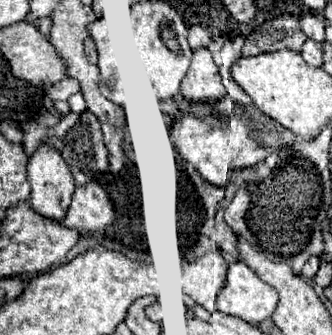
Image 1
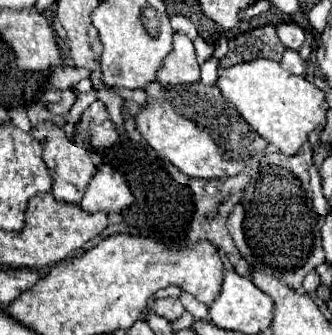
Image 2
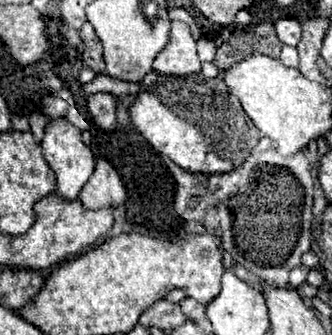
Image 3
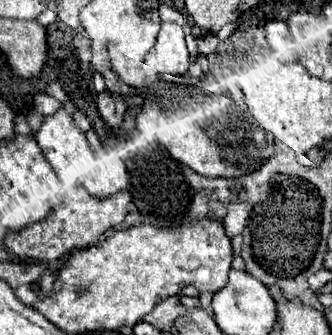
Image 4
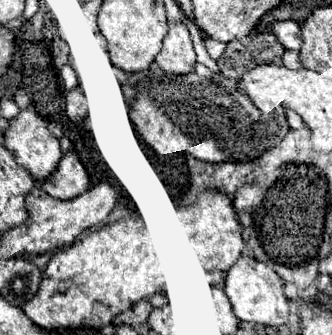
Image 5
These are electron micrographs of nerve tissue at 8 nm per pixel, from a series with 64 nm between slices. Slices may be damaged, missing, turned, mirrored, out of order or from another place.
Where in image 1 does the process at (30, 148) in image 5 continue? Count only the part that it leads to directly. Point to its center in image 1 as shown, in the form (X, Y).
(52, 186)

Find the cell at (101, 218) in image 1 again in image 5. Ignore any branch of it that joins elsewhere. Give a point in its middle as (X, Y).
(72, 180)

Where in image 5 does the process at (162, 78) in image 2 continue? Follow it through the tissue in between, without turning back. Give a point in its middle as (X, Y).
(178, 56)

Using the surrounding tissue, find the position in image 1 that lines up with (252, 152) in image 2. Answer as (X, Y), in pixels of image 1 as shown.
(272, 144)

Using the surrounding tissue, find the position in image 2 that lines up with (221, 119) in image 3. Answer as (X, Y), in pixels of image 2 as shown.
(220, 123)

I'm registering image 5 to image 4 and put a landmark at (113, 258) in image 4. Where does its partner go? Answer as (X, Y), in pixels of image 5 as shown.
(94, 258)

